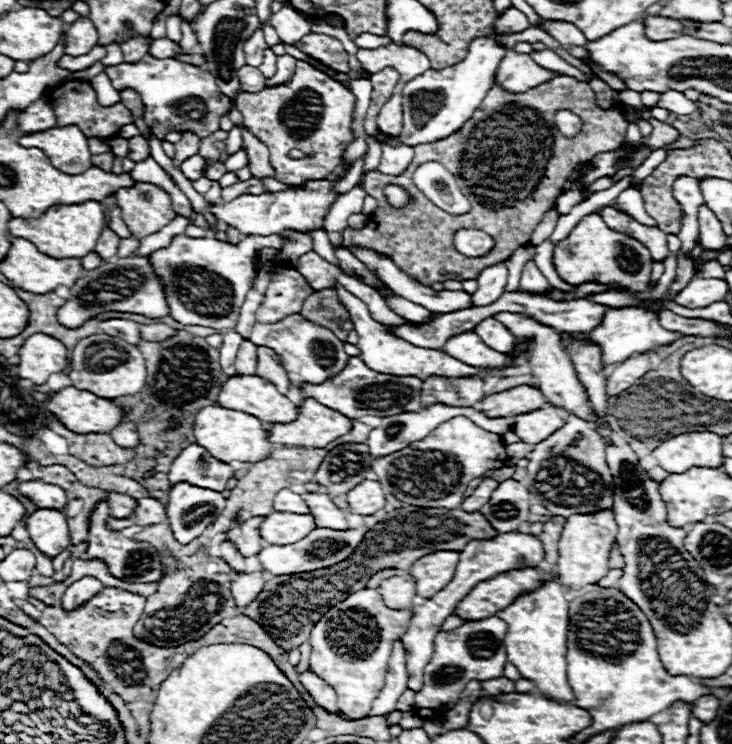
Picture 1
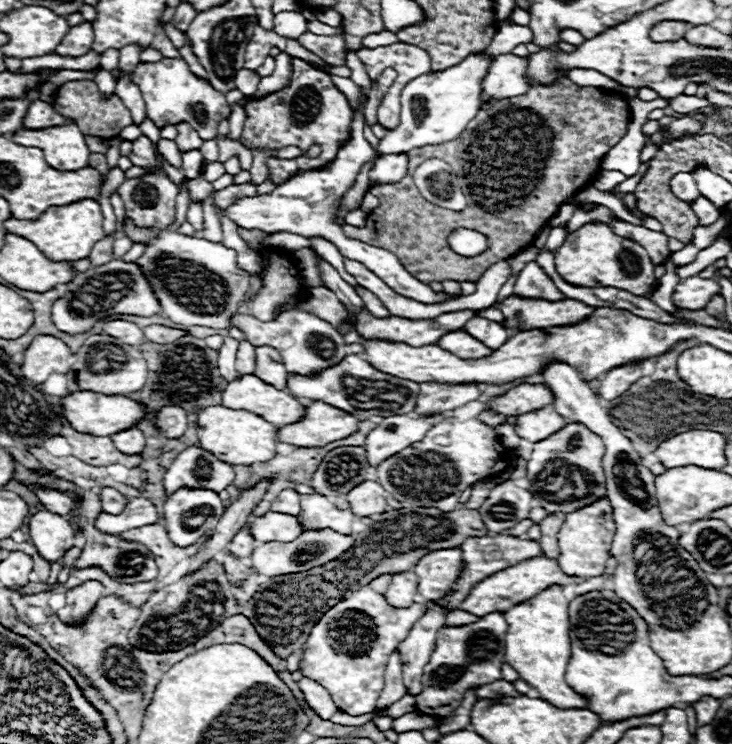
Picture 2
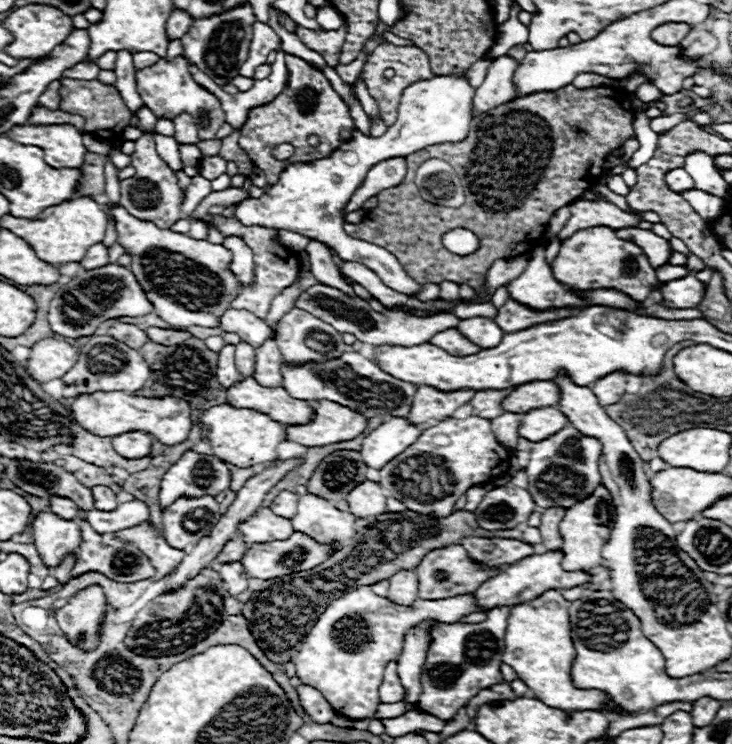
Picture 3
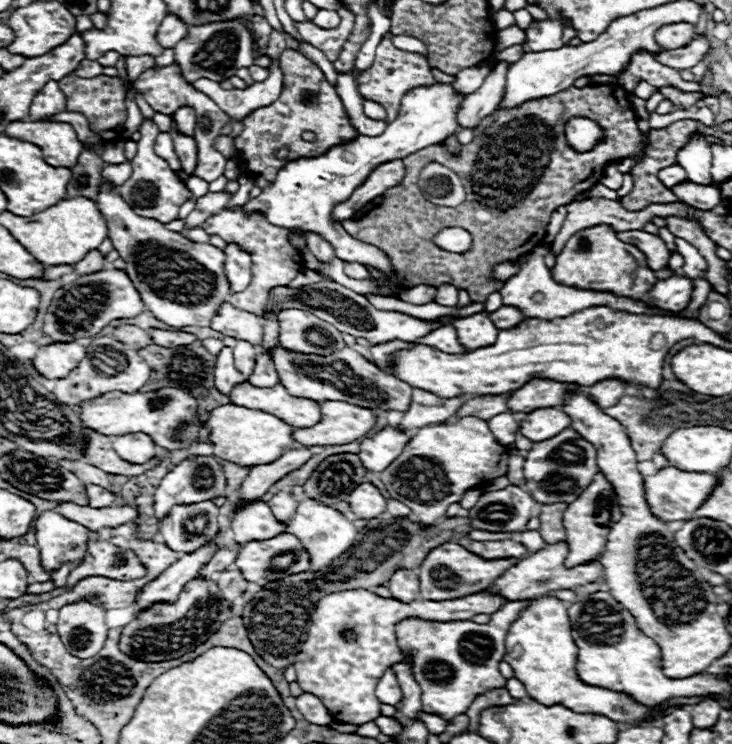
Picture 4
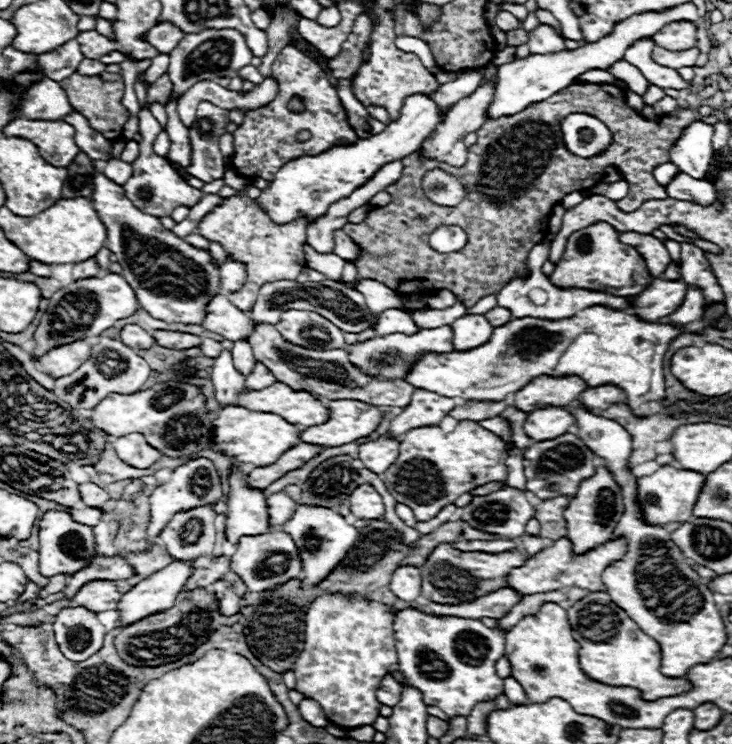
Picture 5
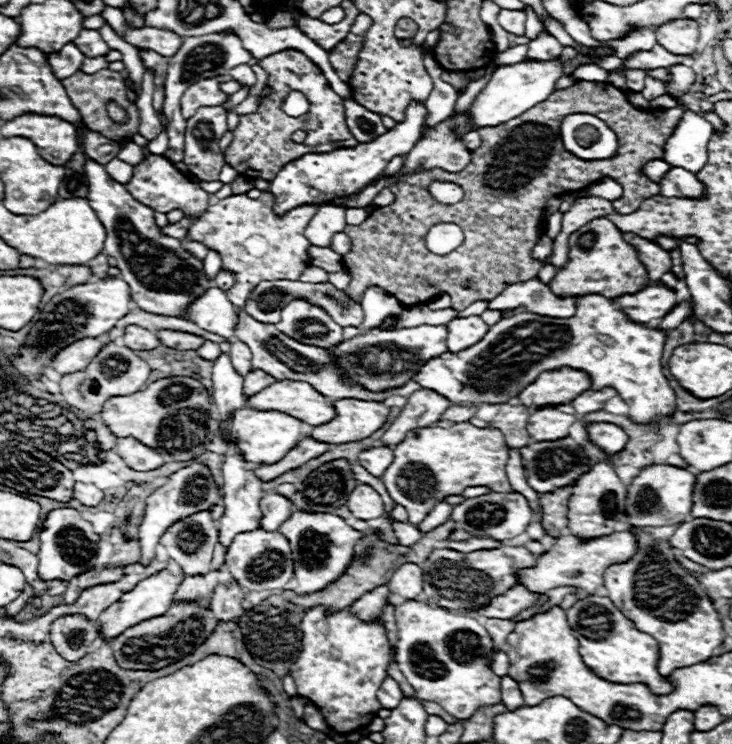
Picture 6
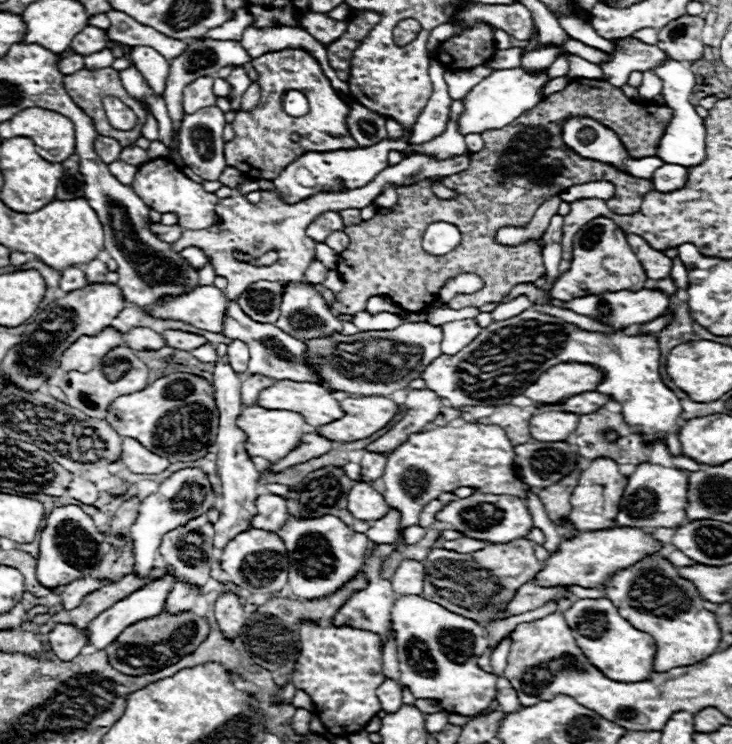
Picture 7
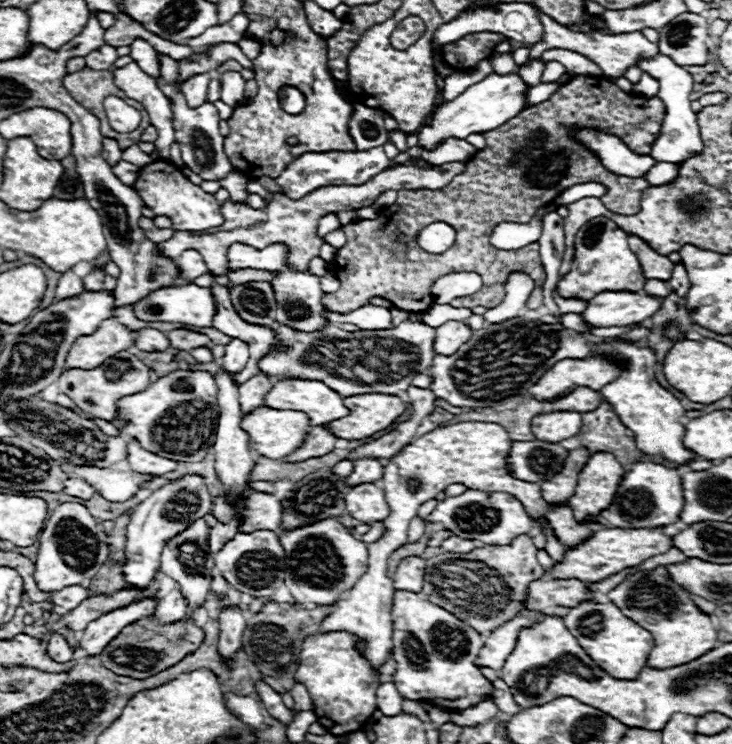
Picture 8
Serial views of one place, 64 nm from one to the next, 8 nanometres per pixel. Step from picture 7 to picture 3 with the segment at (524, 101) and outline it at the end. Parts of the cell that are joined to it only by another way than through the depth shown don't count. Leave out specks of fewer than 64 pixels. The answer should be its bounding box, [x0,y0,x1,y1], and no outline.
[514,10,704,96]

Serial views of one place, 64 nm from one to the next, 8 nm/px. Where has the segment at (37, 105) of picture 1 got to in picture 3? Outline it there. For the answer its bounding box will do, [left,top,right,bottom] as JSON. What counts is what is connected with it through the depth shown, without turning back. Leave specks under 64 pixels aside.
[28,106,84,132]

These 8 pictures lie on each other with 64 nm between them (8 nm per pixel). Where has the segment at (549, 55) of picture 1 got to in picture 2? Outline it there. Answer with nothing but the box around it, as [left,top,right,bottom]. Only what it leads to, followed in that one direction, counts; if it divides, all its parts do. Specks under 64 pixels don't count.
[566,68,618,90]

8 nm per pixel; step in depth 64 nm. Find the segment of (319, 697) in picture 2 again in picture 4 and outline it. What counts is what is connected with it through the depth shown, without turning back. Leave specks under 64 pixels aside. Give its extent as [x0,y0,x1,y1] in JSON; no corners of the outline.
[296,692,334,726]

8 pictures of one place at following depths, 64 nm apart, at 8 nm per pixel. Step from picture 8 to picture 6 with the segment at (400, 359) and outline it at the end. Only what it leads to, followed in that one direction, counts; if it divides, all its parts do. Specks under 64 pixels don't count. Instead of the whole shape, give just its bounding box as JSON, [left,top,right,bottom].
[330,326,448,390]

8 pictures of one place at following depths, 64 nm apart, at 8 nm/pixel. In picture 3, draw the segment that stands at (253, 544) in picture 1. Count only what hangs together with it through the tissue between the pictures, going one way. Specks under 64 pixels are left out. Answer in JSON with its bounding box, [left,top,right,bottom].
[220,536,250,562]

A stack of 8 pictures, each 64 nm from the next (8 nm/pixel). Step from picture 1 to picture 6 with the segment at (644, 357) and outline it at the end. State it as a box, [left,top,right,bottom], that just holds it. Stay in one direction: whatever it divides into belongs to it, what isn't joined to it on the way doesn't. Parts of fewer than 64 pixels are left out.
[572,388,618,416]

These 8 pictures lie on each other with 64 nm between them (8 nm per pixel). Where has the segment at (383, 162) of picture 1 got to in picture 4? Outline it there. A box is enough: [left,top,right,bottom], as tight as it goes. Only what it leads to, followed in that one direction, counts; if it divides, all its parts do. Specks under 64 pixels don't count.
[334,160,404,222]

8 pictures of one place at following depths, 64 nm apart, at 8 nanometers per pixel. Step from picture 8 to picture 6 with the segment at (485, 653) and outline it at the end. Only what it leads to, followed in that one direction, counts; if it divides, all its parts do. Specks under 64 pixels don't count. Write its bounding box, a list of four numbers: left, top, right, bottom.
[492,652,510,676]

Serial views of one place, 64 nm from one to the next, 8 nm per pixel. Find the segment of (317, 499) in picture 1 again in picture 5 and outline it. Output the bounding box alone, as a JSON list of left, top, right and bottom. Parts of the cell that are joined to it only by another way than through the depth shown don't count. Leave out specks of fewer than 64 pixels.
[282,504,358,586]

